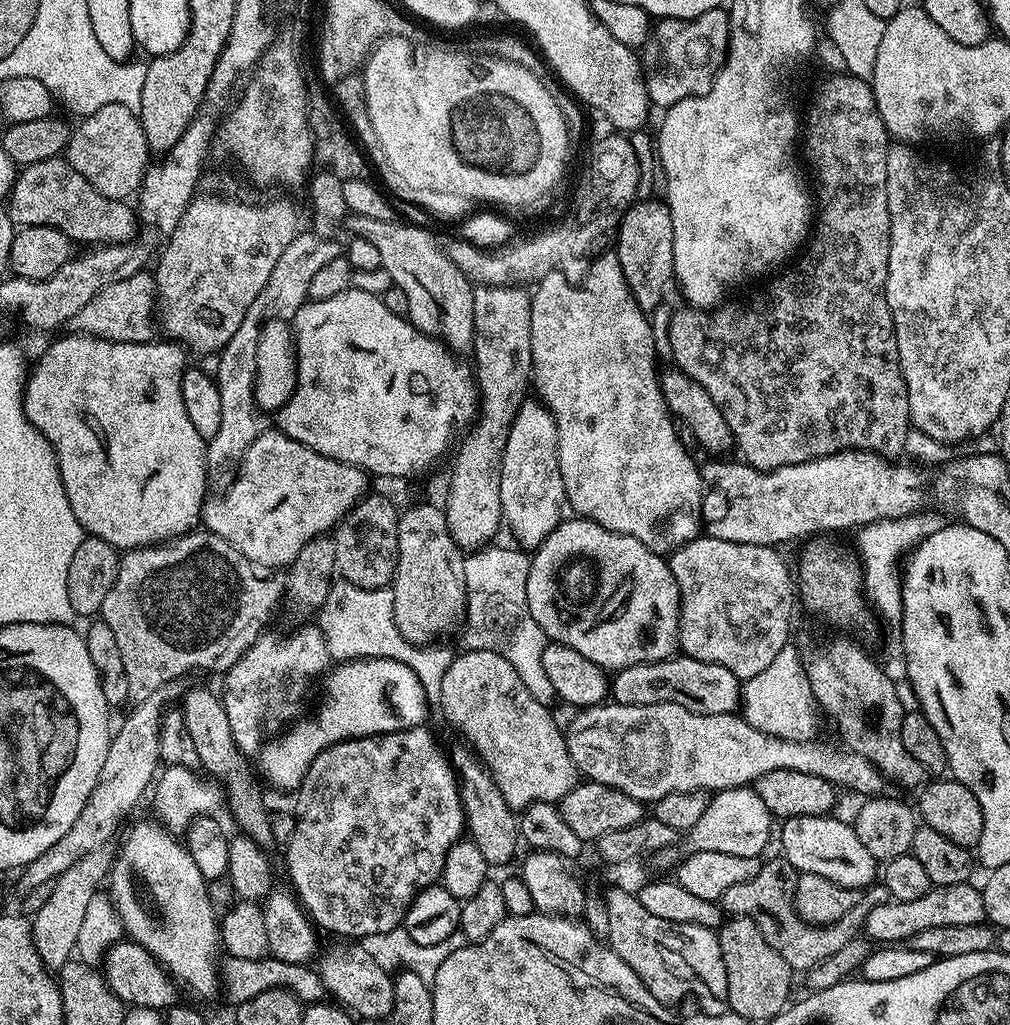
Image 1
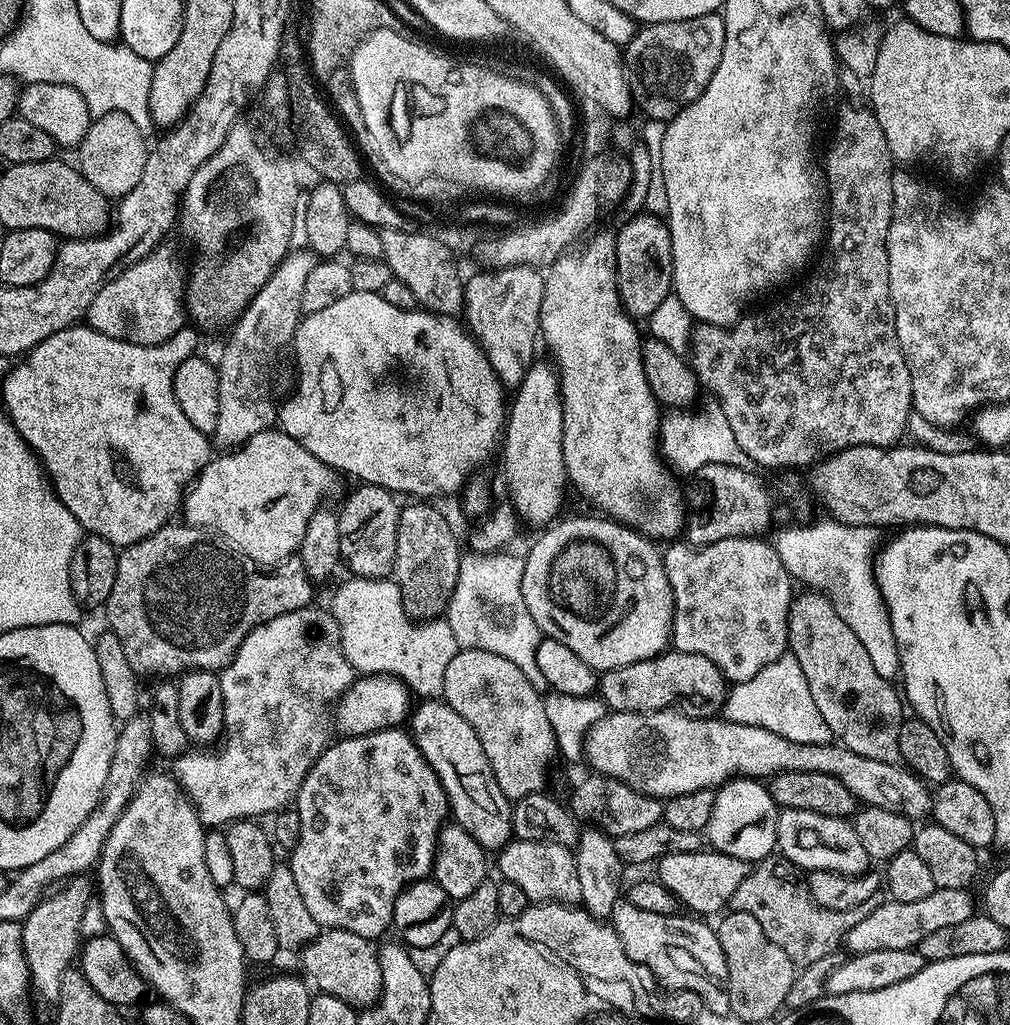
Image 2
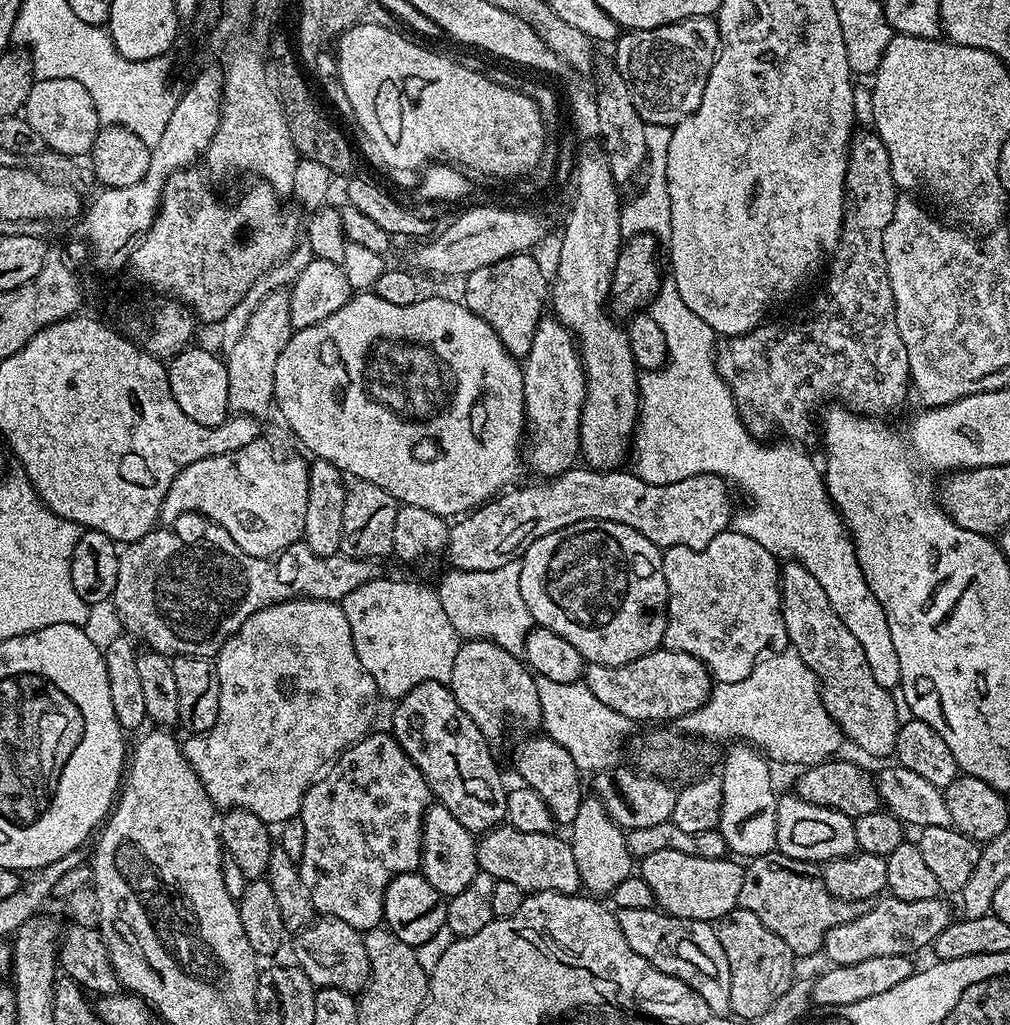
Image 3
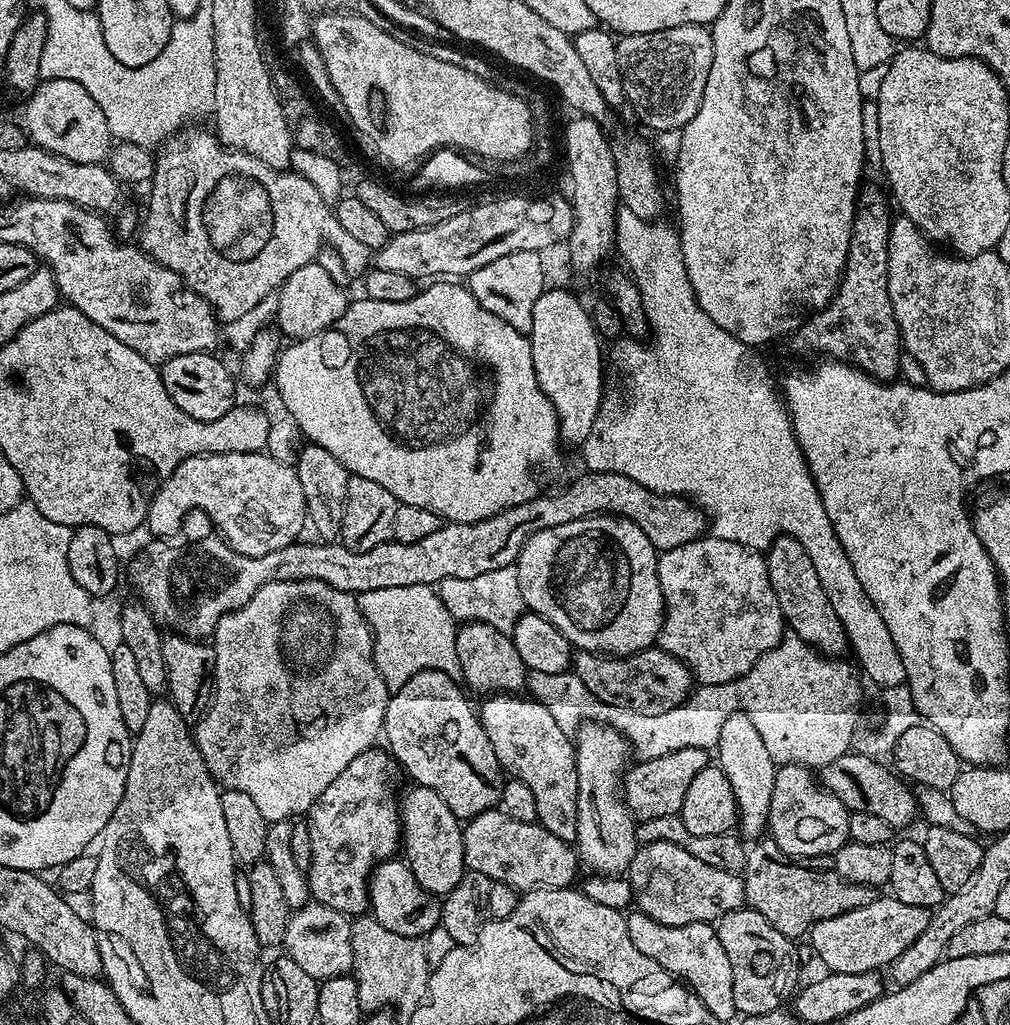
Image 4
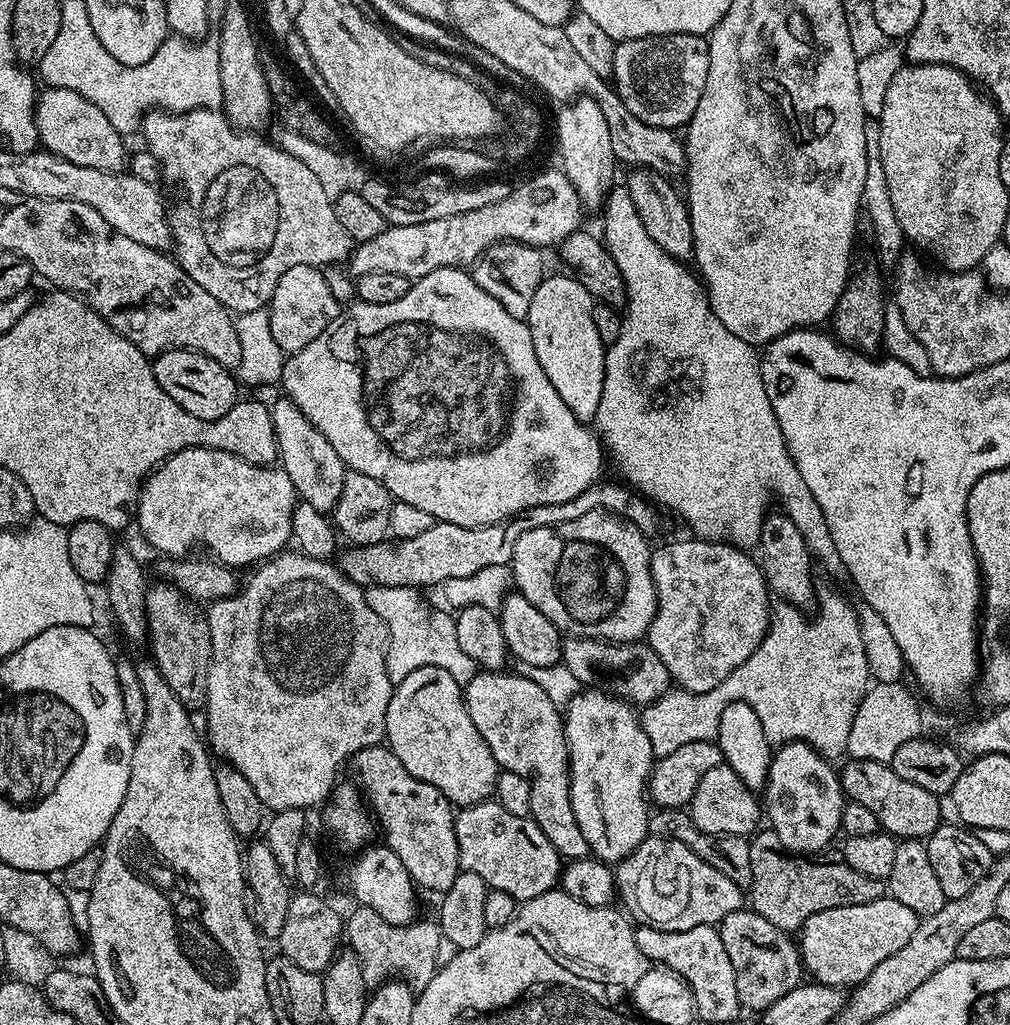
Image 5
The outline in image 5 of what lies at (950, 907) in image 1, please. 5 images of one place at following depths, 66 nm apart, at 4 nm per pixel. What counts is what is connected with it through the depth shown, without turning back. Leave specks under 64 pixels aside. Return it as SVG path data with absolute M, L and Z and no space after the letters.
M885 894L881 900L866 902L862 906L838 906L834 910L822 910L818 914L810 914L806 918L803 928L798 932L798 947L800 949L800 959L813 981L818 984L829 984L835 988L845 990L860 984L882 962L885 958L890 958L897 950L902 950L906 942L910 942L914 930L918 930L921 917L914 914L902 902L898 902L891 894Z

